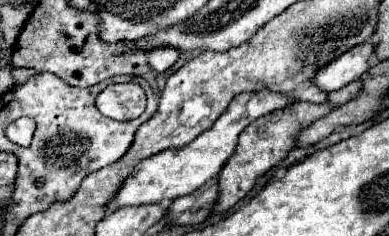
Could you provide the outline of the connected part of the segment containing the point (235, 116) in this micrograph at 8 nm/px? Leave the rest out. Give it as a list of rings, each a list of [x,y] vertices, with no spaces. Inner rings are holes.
[[[242,93],[238,95],[238,99],[234,99],[230,103],[230,107],[218,117],[218,121],[214,123],[212,129],[204,131],[202,135],[198,135],[192,143],[184,145],[182,149],[166,149],[162,153],[156,153],[148,159],[144,159],[142,163],[138,163],[138,171],[132,173],[126,183],[122,185],[122,189],[118,191],[116,199],[112,203],[108,203],[108,211],[114,213],[120,207],[128,207],[128,205],[150,205],[150,203],[170,203],[182,195],[190,195],[196,189],[204,187],[210,179],[216,179],[218,173],[222,171],[220,167],[224,167],[224,163],[232,157],[232,153],[236,151],[238,145],[238,137],[240,133],[258,117],[272,113],[276,109],[284,109],[288,105],[296,103],[296,99],[292,99],[290,95],[282,95],[282,93],[262,93],[262,99],[258,93]]]

